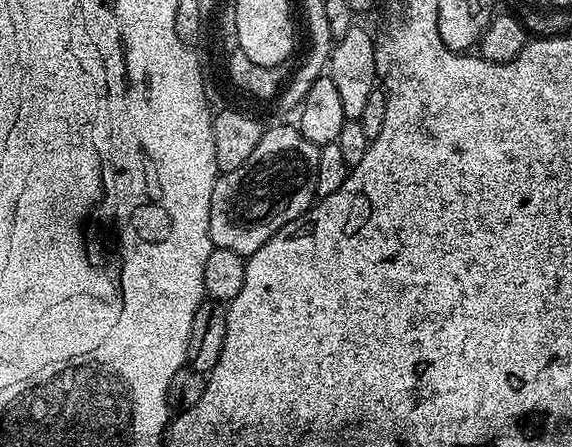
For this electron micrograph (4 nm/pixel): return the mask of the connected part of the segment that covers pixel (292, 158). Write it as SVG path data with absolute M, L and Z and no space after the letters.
M275 124L274 131L261 141L256 154L249 159L246 166L239 166L231 172L221 174L211 192L211 224L209 235L218 250L230 250L242 256L254 254L279 228L295 220L300 214L309 211L317 198L315 172L319 172L319 152L321 147L315 145L307 136L303 136L296 125Z

